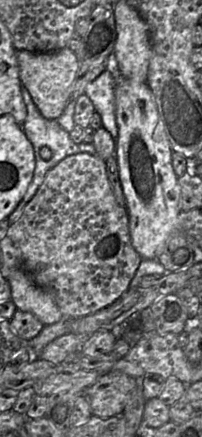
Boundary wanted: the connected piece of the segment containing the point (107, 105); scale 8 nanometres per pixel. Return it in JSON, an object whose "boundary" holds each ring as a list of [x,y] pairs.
{"boundary":[[[108,69],[105,70],[98,78],[86,87],[84,94],[92,101],[96,113],[101,116],[103,128],[105,128],[116,140],[117,146],[118,125],[116,121],[115,77],[113,73]]]}

